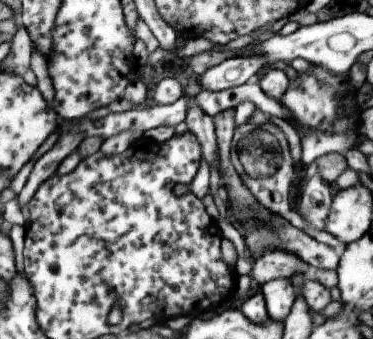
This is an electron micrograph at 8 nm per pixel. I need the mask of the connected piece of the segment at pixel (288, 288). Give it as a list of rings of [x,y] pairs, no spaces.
[[[273,279],[264,283],[260,291],[265,297],[268,315],[273,320],[284,321],[296,297],[296,288],[289,279]]]

